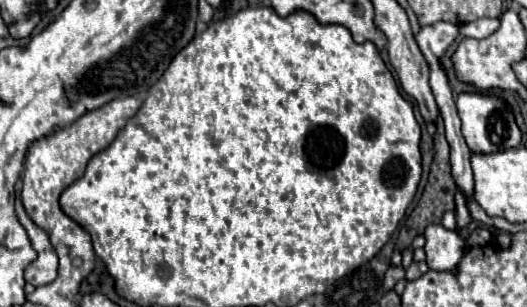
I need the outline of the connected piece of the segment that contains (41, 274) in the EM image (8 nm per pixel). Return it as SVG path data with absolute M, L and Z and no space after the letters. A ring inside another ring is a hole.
M17 185L17 213L19 213L19 223L27 231L29 239L31 239L31 245L37 251L37 259L25 271L25 281L35 285L35 287L47 285L47 283L55 281L55 277L57 277L57 253L55 253L55 247L49 241L49 235L45 231L41 231L27 217L25 209L19 201L19 185Z

